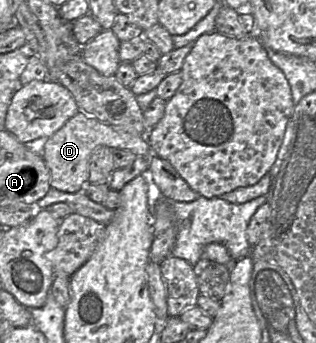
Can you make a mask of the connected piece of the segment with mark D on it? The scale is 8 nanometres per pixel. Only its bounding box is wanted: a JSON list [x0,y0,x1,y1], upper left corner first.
[42,110,152,193]

